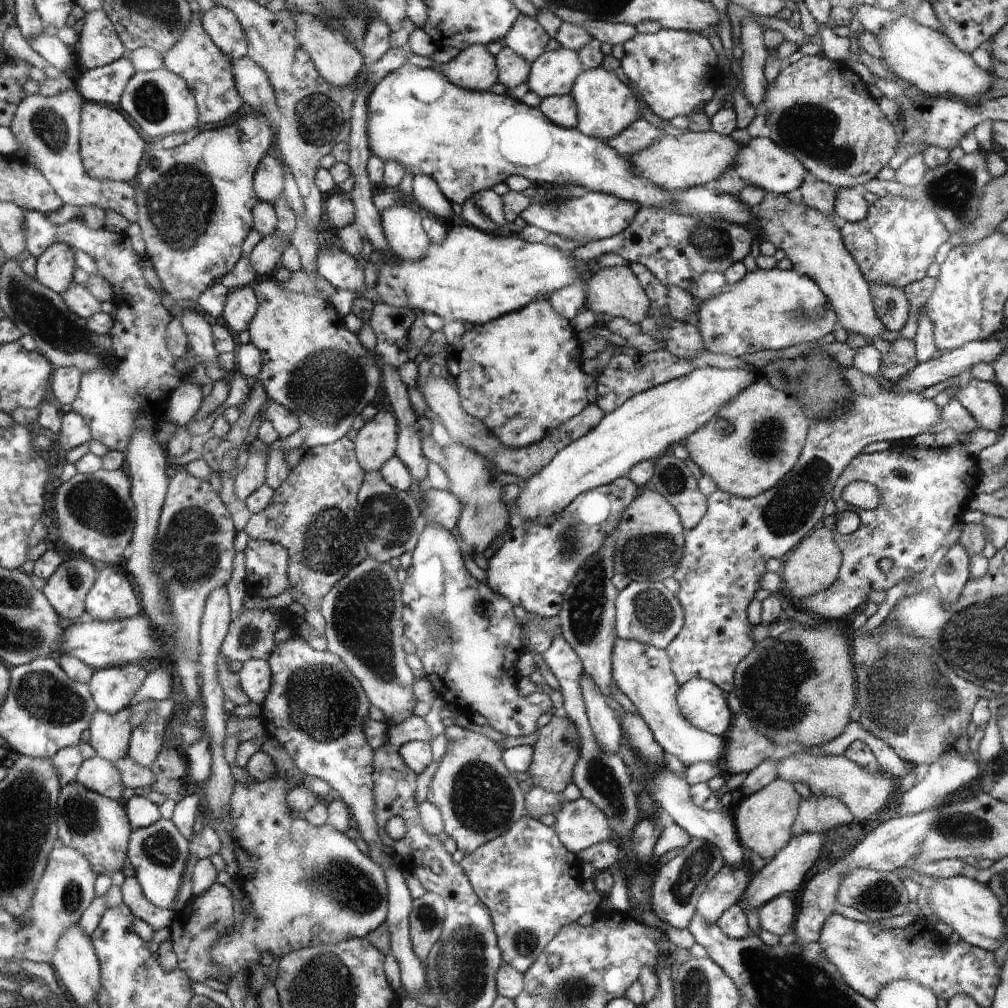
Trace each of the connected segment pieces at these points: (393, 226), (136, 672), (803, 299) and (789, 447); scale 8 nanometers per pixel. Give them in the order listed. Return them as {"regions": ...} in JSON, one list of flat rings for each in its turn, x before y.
{"regions":[[[395,204,381,212,381,221,392,256,408,262,425,257,430,238,420,223,420,215,412,208]],[[143,663,96,668,88,683,99,710,113,713,130,705,148,669,148,665]],[[757,269,743,279,723,286,713,299,696,308,705,350,742,358,760,350,780,350,802,342,820,342,834,330,836,312,827,295,811,279,794,269]],[[757,378,724,404,700,430,687,436,685,446,694,469,702,470,708,475,718,491,747,499,770,490,792,470,806,446,808,430,810,418,800,402,794,396,784,394,772,388,770,383,761,382]]]}

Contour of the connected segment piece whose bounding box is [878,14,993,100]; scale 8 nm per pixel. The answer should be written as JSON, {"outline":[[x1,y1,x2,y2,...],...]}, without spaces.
{"outline":[[902,14,893,25,890,25,883,33,880,33,878,40,883,50,883,61,889,63,888,69,901,81,907,80,911,82,914,85,914,89,918,88,926,95,939,97,950,94,950,96,956,96,958,100,970,100,970,98,980,96,990,90,993,81,992,76,984,72,979,66,976,66,973,55,962,52,943,32,921,25,919,21,915,21,906,15]]}

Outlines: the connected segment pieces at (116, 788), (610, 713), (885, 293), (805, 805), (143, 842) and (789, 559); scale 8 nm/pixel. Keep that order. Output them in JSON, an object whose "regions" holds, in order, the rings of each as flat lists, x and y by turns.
{"regions":[[[96,756,84,760,75,780,112,800,121,799,124,789,116,767,109,760]],[[584,674,580,684,587,717,599,745,605,751,619,753,624,734,618,714,606,703,590,675]],[[870,283,870,289,871,296,874,298,875,311,882,318,886,329,902,330,910,314,910,303,904,289,874,283]],[[823,795,812,796,803,800,799,818,792,827,792,836,796,838,804,833,826,834,830,828,836,829,853,821,853,814,842,801,825,799]],[[158,819,147,827,133,829,127,844,127,856,136,871,135,877,146,898,161,909,170,909,182,882,182,872,188,862,188,839,176,828,172,819]],[[824,526,816,528,810,536,798,543,782,561,780,575,783,578,785,593,796,602,820,591,826,591,838,578,842,561,843,554,835,543,832,532]]]}

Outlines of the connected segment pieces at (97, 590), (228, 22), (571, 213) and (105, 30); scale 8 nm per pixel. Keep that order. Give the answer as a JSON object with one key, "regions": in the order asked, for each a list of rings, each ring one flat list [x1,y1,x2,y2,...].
{"regions":[[[112,565,100,571,87,596,87,611,92,618,103,621,131,619,142,614,128,578,120,568]],[[216,4,210,10,202,12,204,30,215,45,230,58,242,59,246,56,246,37,238,17,226,7]],[[588,191,577,199,562,204,549,203,542,206,532,202,522,212,521,216,528,225,544,228,550,233,562,234,566,239,592,242,607,239,614,234,620,234,631,222,638,212,636,201,627,201,608,193]],[[103,9,86,14,79,42,79,62,87,69,110,64,121,59,127,52,112,21]]]}

